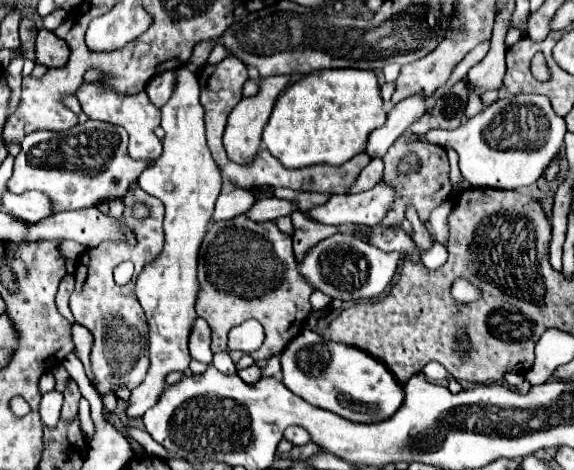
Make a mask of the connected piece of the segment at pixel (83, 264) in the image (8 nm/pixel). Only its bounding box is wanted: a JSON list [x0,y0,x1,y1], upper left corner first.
[70,183,164,395]

